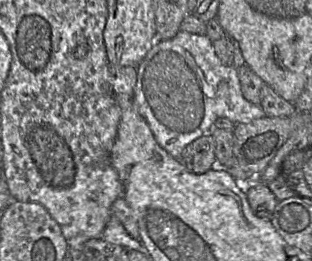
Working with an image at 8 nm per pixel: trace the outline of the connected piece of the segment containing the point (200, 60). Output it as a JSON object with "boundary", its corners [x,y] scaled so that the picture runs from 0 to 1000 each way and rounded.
{"boundary":[[[574,119],[548,149],[503,153],[439,253],[439,314],[423,368],[439,425],[468,460],[503,548],[571,613],[606,548],[676,506],[699,452],[731,452],[760,475],[853,444],[837,402],[804,395],[776,360],[756,261],[788,238],[763,165],[734,146],[750,176],[747,253],[708,238],[686,195],[683,157],[663,134],[596,119]]]}

